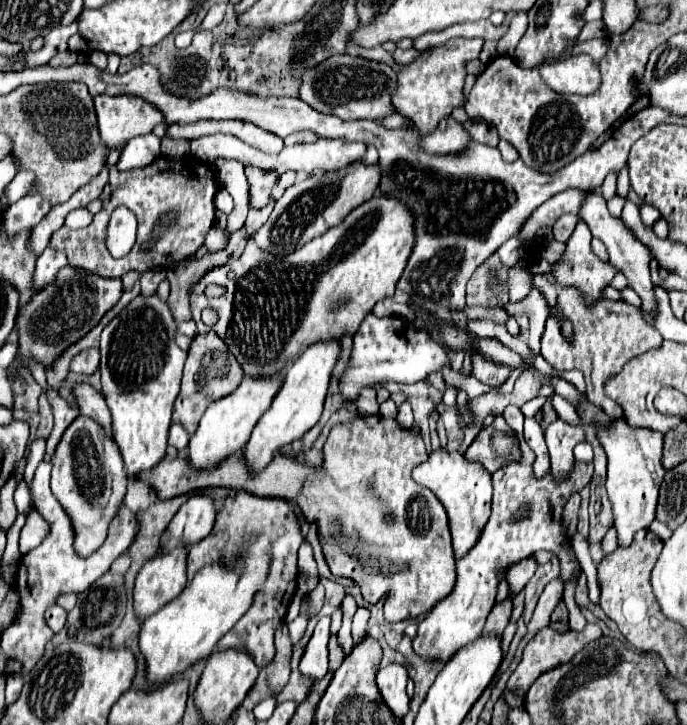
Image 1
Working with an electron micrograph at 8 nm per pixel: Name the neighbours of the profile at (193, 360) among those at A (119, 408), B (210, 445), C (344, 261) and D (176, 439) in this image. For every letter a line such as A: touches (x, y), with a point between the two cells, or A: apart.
A: touches (179, 386)
B: touches (215, 401)
C: touches (229, 350)
D: touches (182, 427)

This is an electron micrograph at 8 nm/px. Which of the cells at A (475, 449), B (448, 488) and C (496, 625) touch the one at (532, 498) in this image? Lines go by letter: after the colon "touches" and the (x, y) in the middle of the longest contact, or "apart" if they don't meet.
A: touches (505, 421)
B: touches (487, 519)
C: touches (486, 618)

